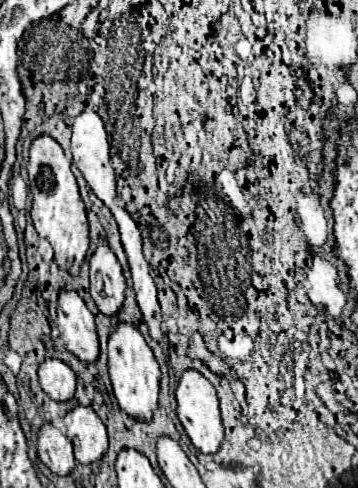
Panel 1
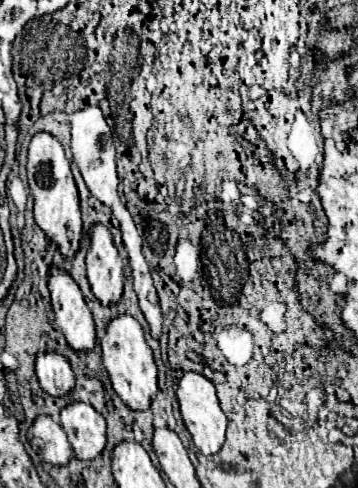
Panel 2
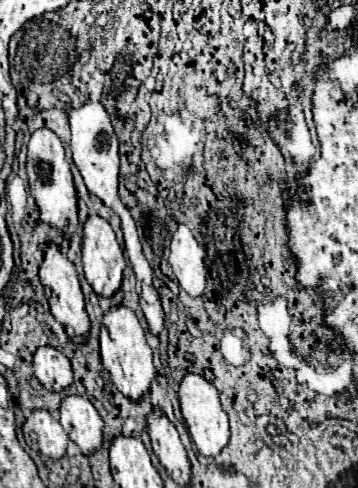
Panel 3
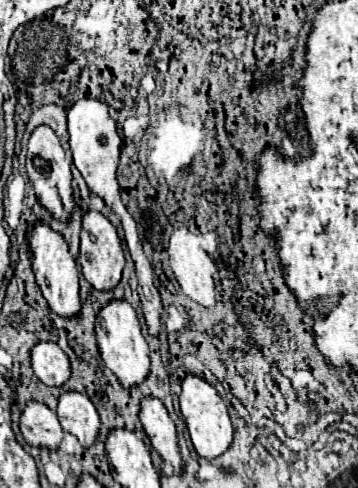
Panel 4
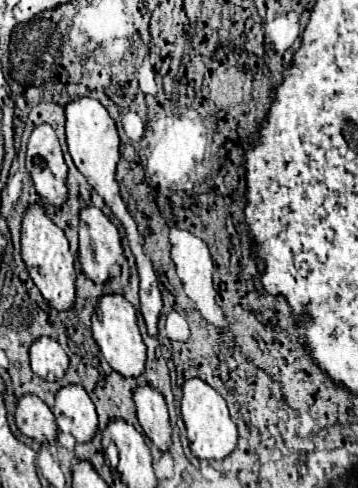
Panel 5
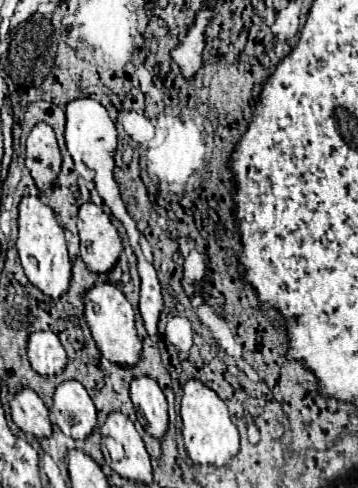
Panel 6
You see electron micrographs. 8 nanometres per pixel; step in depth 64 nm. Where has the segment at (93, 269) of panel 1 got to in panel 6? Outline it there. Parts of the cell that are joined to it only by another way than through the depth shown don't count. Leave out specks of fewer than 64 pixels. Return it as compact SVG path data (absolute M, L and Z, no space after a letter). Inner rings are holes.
M86 202L78 212L80 258L92 272L108 272L122 252L120 236L110 216L96 204Z

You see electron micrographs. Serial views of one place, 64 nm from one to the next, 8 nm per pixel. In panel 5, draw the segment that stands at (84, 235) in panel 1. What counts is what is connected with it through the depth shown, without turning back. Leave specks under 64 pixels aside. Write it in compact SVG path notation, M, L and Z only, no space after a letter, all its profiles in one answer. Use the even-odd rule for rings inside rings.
M40 124L32 130L26 152L26 170L32 176L34 188L50 204L60 206L66 200L66 162L58 144L56 132L48 124Z

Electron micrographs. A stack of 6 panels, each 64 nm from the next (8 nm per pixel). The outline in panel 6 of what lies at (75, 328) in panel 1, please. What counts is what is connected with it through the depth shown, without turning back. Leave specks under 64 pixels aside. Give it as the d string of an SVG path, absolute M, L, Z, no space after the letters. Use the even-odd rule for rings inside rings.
M26 194L18 206L20 214L18 214L18 240L16 240L16 248L18 248L18 256L22 262L22 268L26 272L26 278L40 288L46 296L58 298L68 290L68 282L70 282L70 258L68 258L68 248L66 248L66 238L64 238L64 228L60 226L54 210L44 204L38 196Z

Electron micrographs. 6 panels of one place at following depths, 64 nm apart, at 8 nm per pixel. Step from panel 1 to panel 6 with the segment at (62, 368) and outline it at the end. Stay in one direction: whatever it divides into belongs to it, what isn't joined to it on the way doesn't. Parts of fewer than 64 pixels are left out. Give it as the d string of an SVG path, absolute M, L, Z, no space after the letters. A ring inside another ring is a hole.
M32 332L28 336L28 360L42 376L60 374L66 366L66 350L54 332Z

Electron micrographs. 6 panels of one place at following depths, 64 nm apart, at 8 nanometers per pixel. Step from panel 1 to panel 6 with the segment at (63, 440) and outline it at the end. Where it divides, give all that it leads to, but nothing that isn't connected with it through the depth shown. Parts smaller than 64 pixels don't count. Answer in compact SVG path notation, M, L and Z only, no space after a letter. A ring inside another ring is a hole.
M20 388L14 398L10 400L10 412L14 424L32 436L50 436L52 424L50 424L50 412L46 410L44 402L32 388Z

